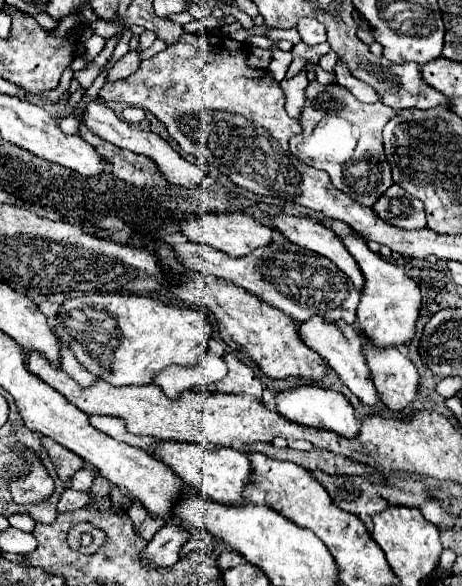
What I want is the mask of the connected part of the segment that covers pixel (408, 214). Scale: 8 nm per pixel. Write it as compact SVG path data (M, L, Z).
M392 184L386 194L374 204L374 212L388 224L406 228L406 230L416 230L426 226L426 214L424 214L424 204L410 196L406 190L402 190L398 184Z

